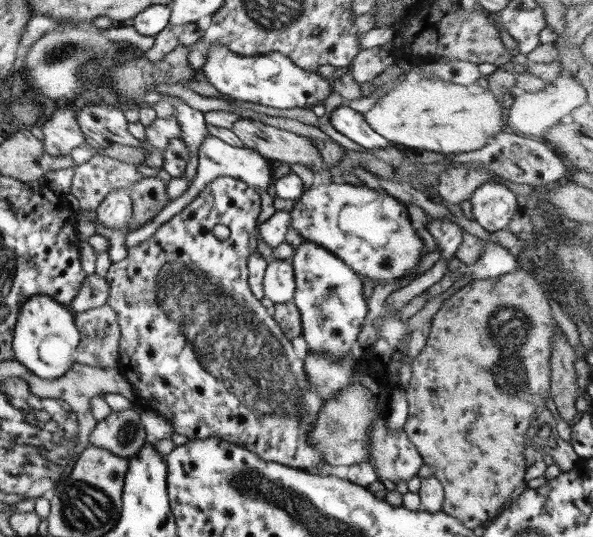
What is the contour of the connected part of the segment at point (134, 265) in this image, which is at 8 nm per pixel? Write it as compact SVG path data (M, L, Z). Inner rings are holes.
M219 177L209 181L196 197L185 205L185 208L171 217L165 224L156 230L156 233L142 242L139 246L128 248L127 257L119 263L110 262L109 272L105 276L109 284L109 299L107 305L113 308L118 318L120 329L118 371L132 384L133 392L137 397L138 407L147 407L160 415L163 415L174 428L174 432L193 438L221 438L225 442L232 442L245 450L254 452L263 460L283 463L284 465L303 470L321 469L326 462L320 456L316 448L308 444L308 430L312 422L317 418L318 412L325 406L325 401L310 388L310 382L306 378L304 360L297 357L293 351L291 340L287 339L274 317L267 312L261 302L251 293L249 287L249 269L247 260L249 256L257 252L257 218L261 212L261 197L259 192L248 186L246 182L231 177ZM217 224L223 224L230 230L230 235L225 240L220 240L213 233Z

